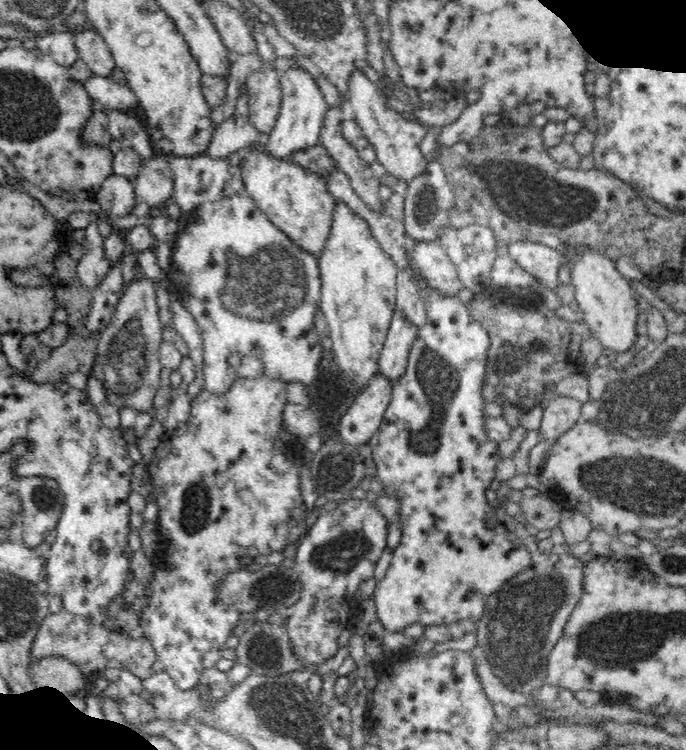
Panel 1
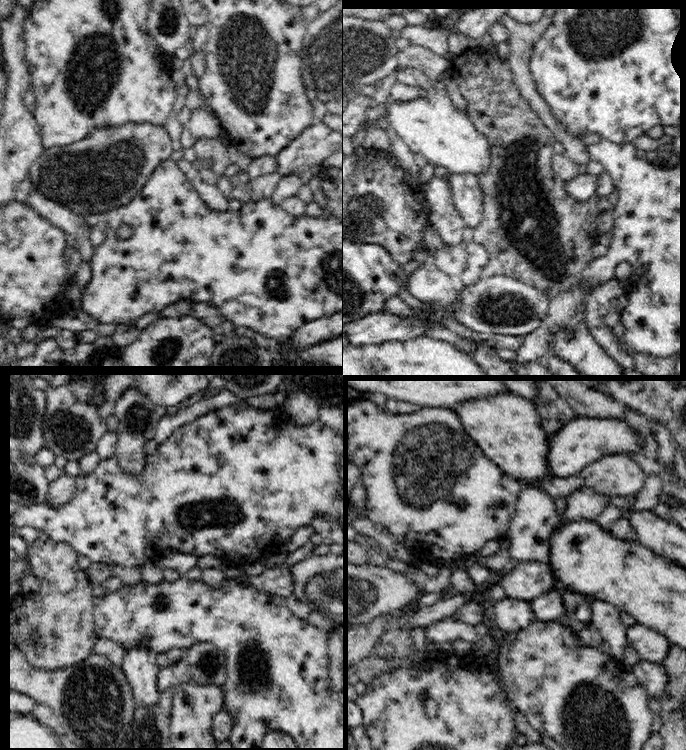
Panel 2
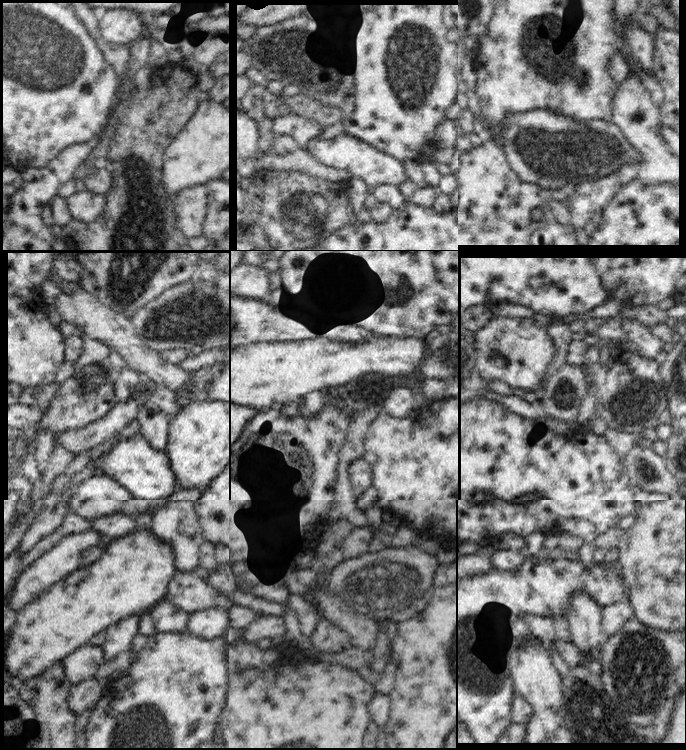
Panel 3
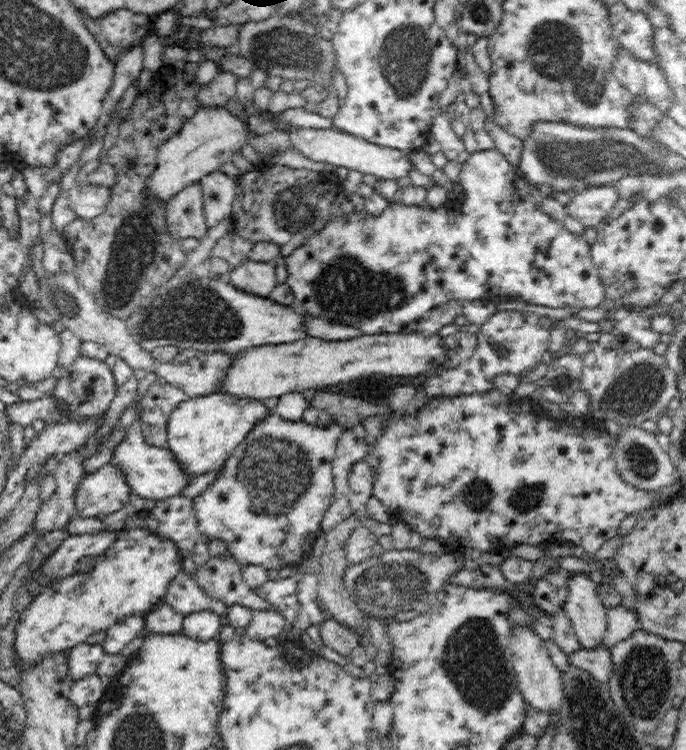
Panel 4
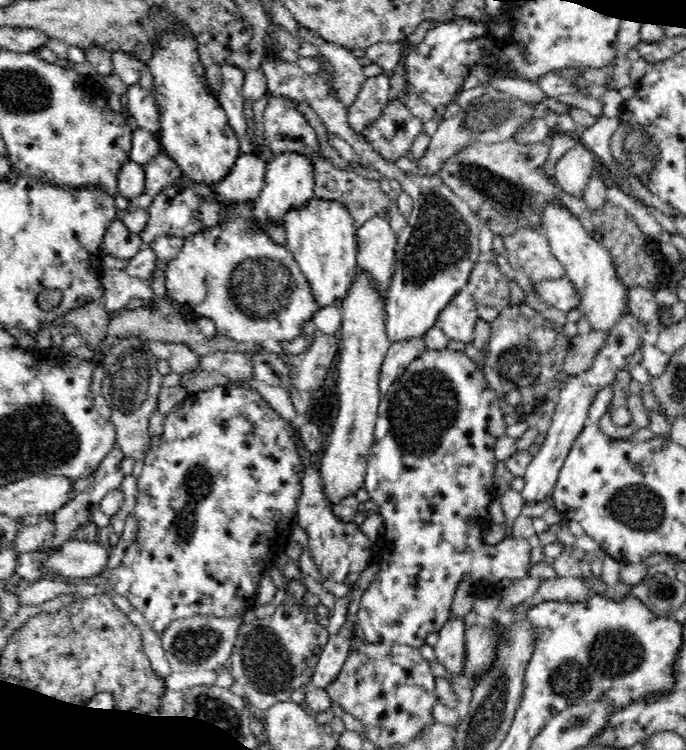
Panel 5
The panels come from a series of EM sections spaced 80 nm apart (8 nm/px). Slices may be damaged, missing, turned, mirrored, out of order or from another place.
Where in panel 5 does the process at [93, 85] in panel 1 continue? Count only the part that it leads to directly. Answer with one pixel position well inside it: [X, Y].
[140, 105]

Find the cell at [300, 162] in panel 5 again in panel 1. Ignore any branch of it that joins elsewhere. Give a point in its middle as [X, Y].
[302, 108]

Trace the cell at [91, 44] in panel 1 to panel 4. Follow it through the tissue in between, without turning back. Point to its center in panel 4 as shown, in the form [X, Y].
[82, 662]

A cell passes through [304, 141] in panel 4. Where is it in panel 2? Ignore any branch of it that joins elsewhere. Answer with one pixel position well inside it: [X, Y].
[316, 143]

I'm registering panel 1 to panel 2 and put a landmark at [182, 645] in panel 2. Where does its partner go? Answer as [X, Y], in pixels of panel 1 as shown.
[61, 528]

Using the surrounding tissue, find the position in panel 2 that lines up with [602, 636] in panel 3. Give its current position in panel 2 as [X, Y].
[122, 668]

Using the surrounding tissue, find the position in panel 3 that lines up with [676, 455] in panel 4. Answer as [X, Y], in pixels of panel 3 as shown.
[679, 462]

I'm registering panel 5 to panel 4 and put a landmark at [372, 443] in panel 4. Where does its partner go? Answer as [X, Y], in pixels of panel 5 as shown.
[270, 388]

